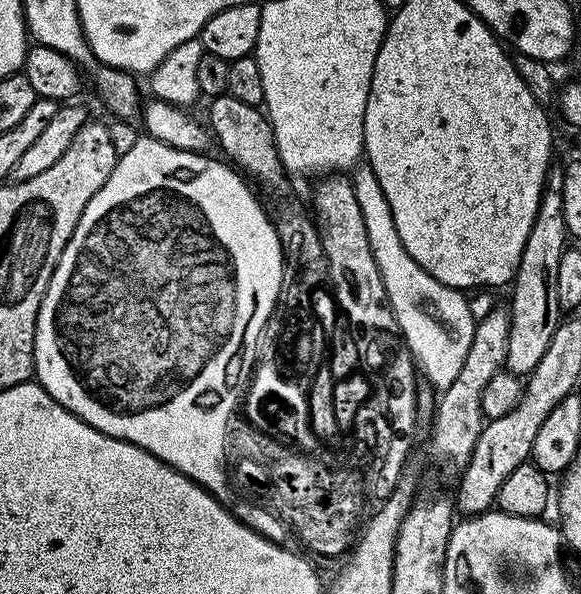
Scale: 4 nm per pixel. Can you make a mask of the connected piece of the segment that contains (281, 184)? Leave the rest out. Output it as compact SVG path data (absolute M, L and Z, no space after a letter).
M227 93L214 97L210 101L208 127L215 142L225 152L224 157L231 161L244 173L249 172L253 177L263 182L264 188L271 194L283 198L290 194L291 186L287 173L280 160L273 134L271 121L260 108L248 106Z

